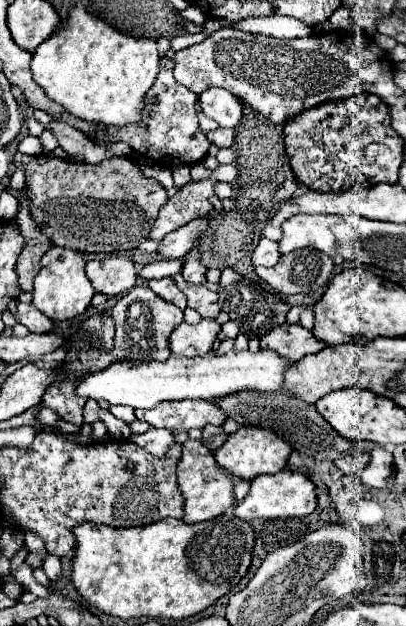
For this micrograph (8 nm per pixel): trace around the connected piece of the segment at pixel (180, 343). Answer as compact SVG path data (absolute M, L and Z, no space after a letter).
M203 319L197 325L181 323L175 333L169 337L169 349L173 355L183 355L183 357L195 357L211 351L213 341L217 339L217 333L221 327L217 325L215 319Z

